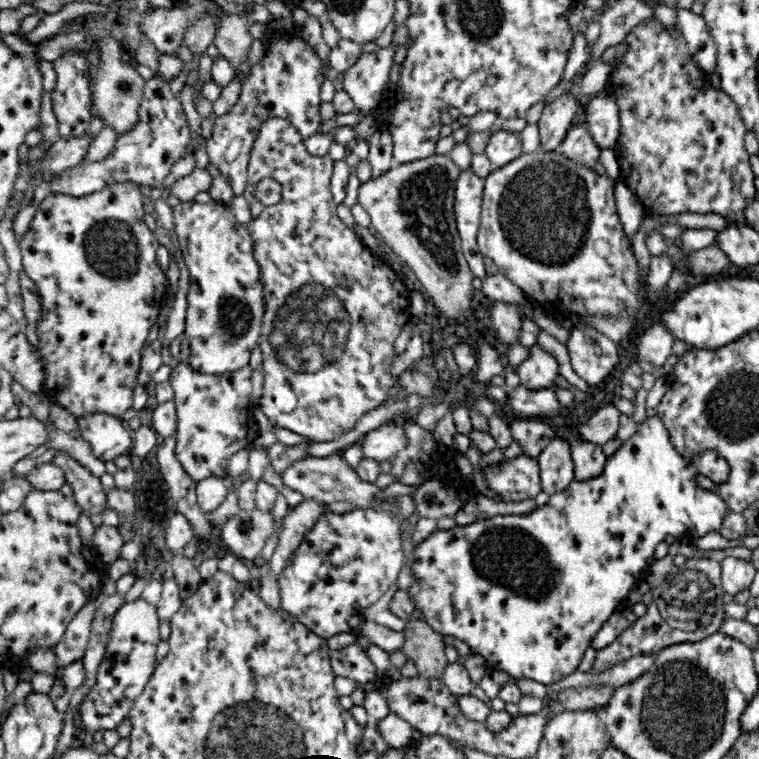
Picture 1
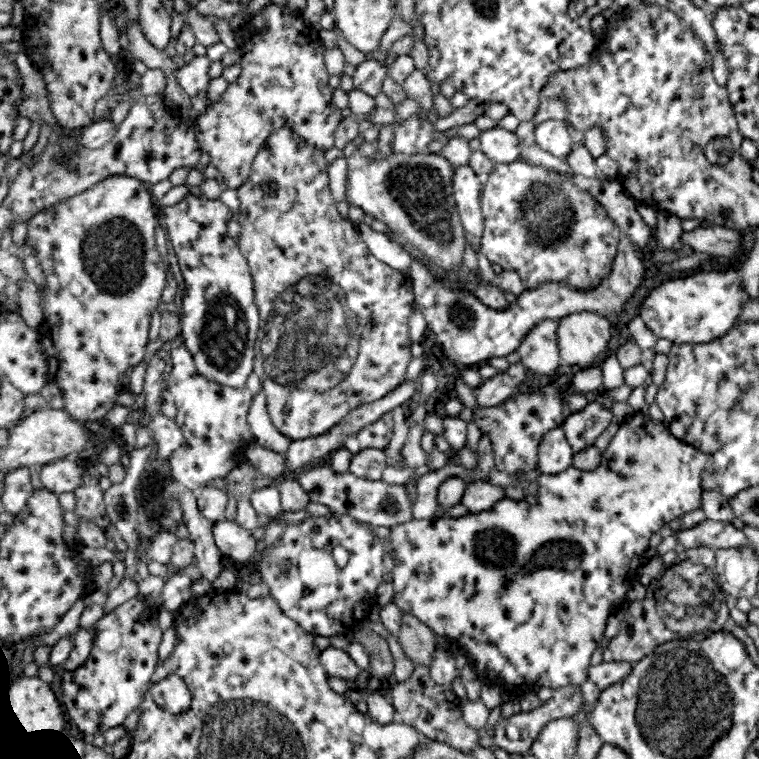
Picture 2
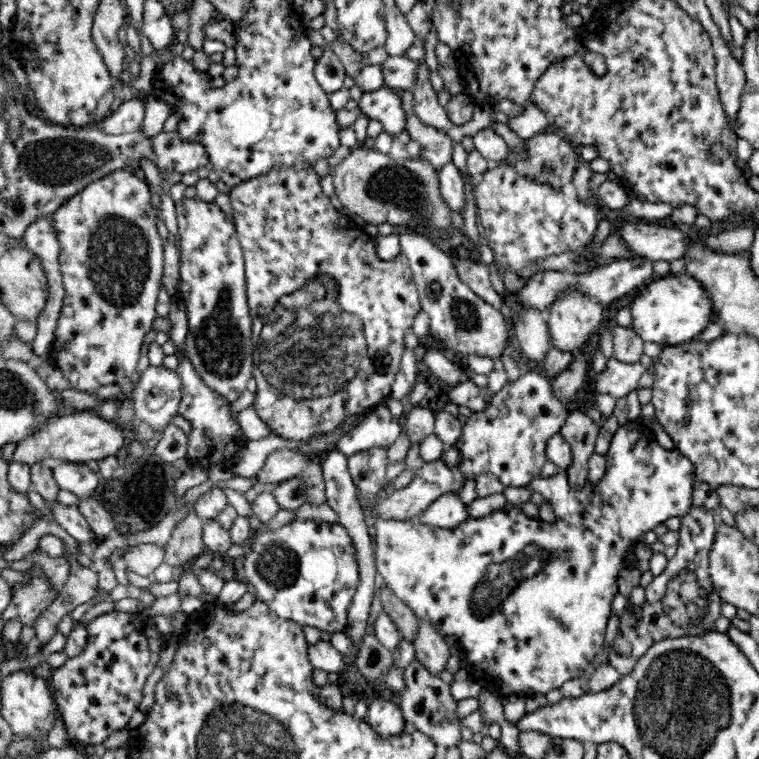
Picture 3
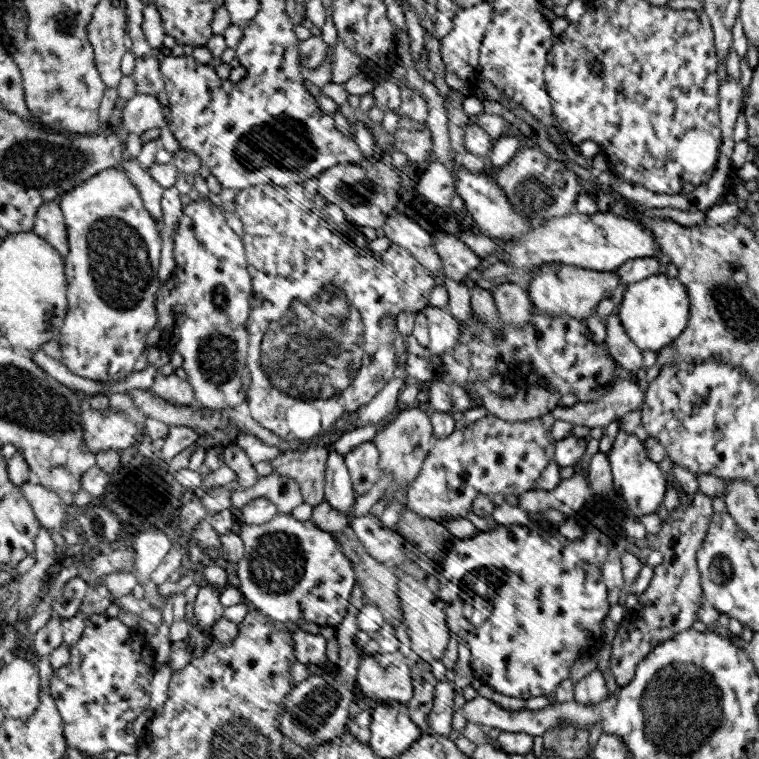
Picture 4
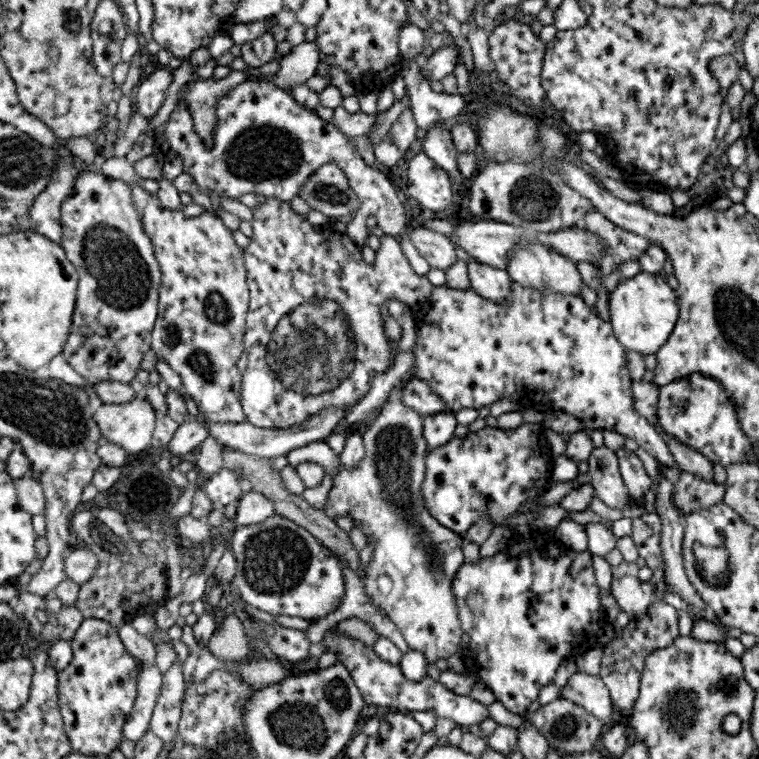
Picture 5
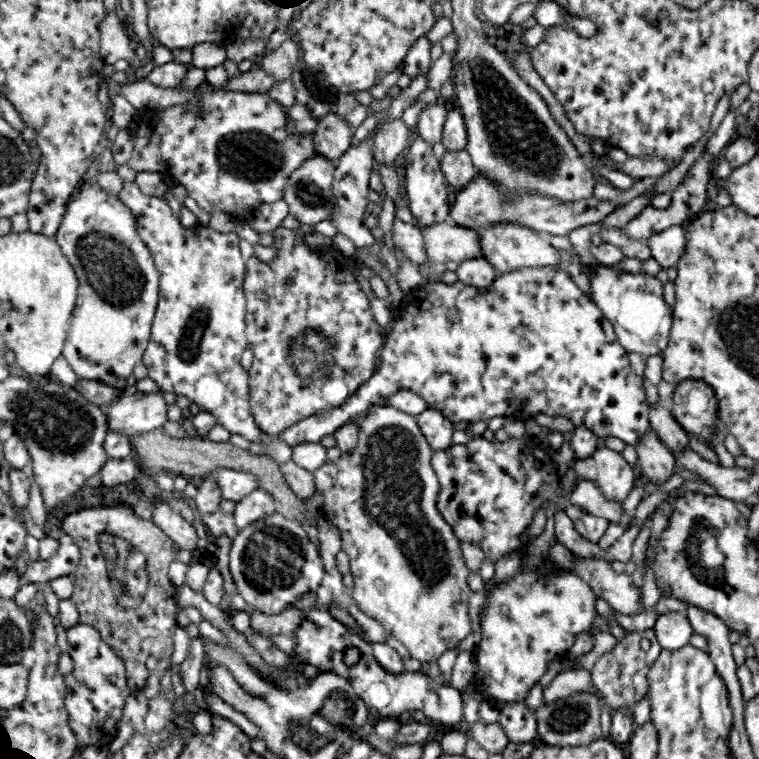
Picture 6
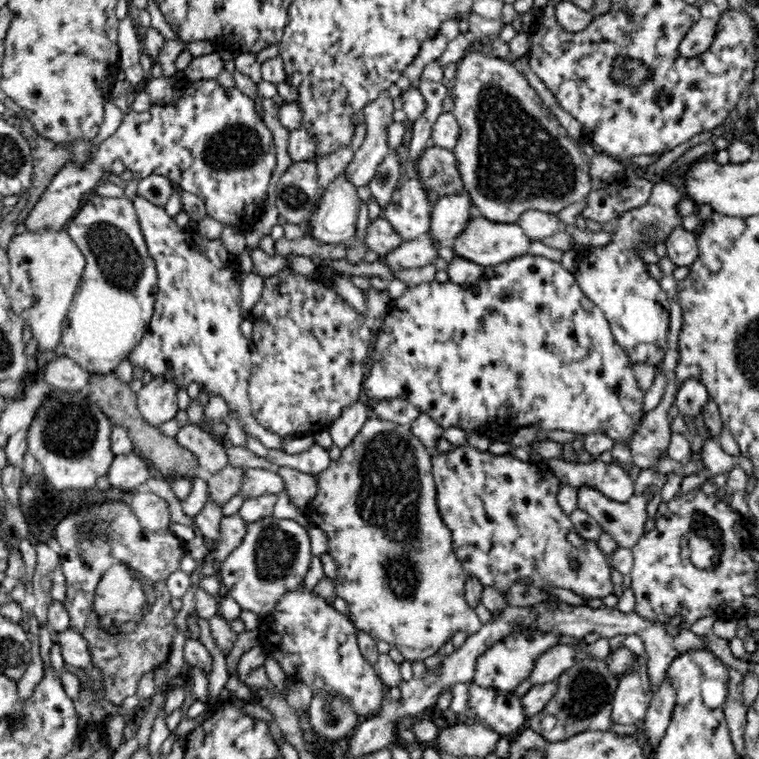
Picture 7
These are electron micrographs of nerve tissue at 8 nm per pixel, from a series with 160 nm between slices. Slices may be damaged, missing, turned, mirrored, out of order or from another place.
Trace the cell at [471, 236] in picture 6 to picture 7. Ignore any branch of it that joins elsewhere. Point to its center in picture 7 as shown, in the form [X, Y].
[419, 253]

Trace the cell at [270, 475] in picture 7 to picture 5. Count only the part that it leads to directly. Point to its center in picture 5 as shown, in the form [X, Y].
[224, 488]

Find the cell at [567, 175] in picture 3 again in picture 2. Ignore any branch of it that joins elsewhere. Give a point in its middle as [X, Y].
[554, 136]

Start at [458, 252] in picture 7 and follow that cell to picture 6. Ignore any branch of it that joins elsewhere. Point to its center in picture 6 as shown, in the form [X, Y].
[509, 247]

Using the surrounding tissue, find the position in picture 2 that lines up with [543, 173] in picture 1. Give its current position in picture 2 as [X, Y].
[547, 172]

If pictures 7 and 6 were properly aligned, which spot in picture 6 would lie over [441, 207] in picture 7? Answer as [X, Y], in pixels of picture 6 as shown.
[442, 205]

